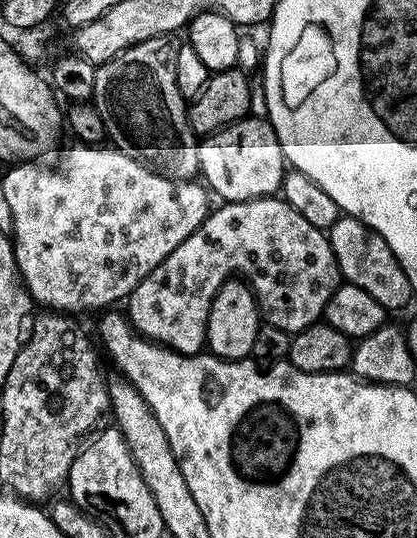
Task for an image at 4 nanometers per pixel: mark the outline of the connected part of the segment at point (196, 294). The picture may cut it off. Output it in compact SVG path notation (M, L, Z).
M270 196L268 198L256 198L255 200L247 200L246 202L225 202L221 207L214 209L206 218L205 222L192 234L187 236L187 240L183 240L183 244L179 244L179 248L175 248L175 252L171 252L171 256L167 256L149 273L141 283L138 284L127 299L127 318L134 330L143 338L149 339L162 346L168 346L170 350L178 350L181 354L201 354L205 346L205 331L203 323L207 320L209 309L213 303L215 292L219 292L219 288L234 276L240 276L244 281L248 282L253 288L253 294L257 298L257 308L261 311L261 317L266 323L275 328L283 328L290 332L306 330L309 326L314 325L324 315L325 305L331 300L331 296L337 290L339 283L342 281L341 273L337 267L335 256L331 252L331 244L329 243L326 231L315 228L315 224L307 224L307 220L303 220L303 216L299 216L299 212L295 212L295 208L291 208L280 197Z

